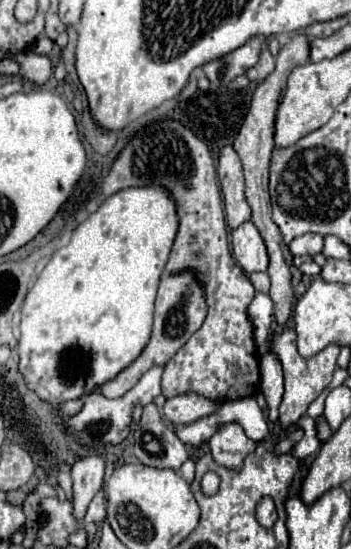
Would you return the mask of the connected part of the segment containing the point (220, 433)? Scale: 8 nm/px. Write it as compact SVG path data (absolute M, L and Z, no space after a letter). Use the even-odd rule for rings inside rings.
M226 423L220 425L218 431L208 439L208 447L218 465L240 469L240 461L244 461L244 457L256 449L256 441L248 439L238 423Z

